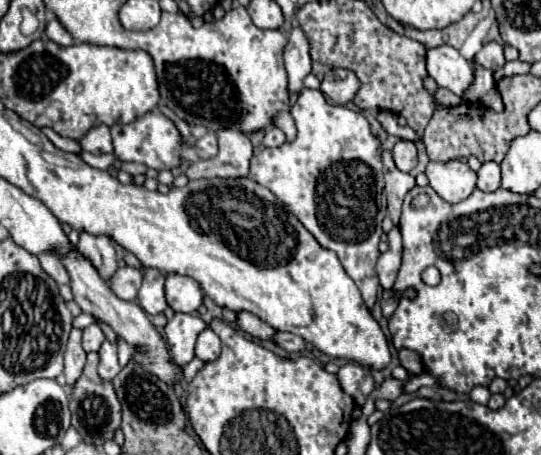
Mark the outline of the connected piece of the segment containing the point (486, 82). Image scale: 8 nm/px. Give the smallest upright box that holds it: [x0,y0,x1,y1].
[464,68,496,104]

